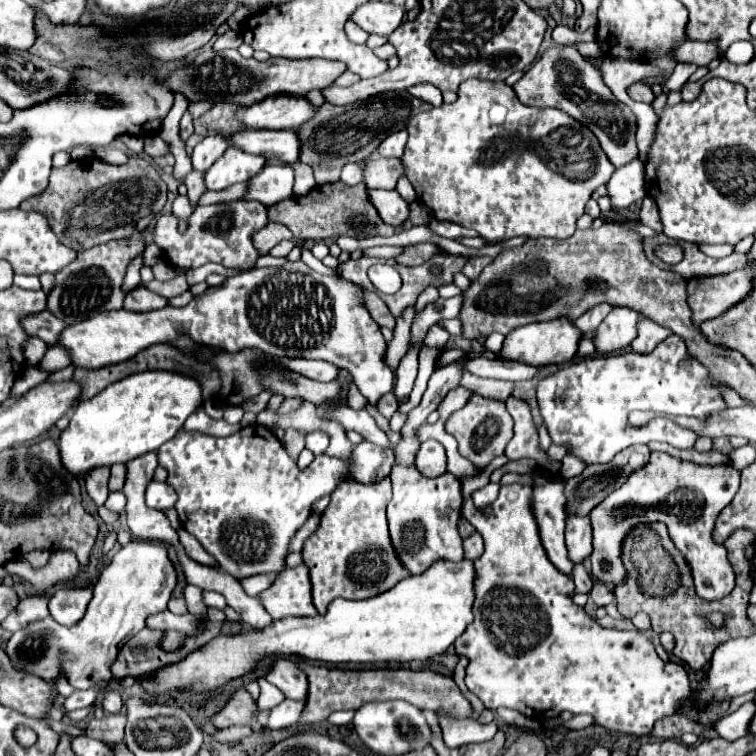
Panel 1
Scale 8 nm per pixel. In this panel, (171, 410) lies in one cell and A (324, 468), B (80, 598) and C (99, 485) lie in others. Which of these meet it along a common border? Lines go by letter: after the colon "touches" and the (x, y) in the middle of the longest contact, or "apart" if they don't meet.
A: touches (170, 439)
B: apart
C: touches (95, 466)

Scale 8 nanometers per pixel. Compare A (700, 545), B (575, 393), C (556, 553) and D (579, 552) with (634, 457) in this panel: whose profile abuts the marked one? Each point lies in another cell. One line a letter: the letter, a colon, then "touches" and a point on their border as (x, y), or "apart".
A: touches (622, 485)
B: touches (614, 455)
C: touches (565, 497)
D: touches (577, 514)

